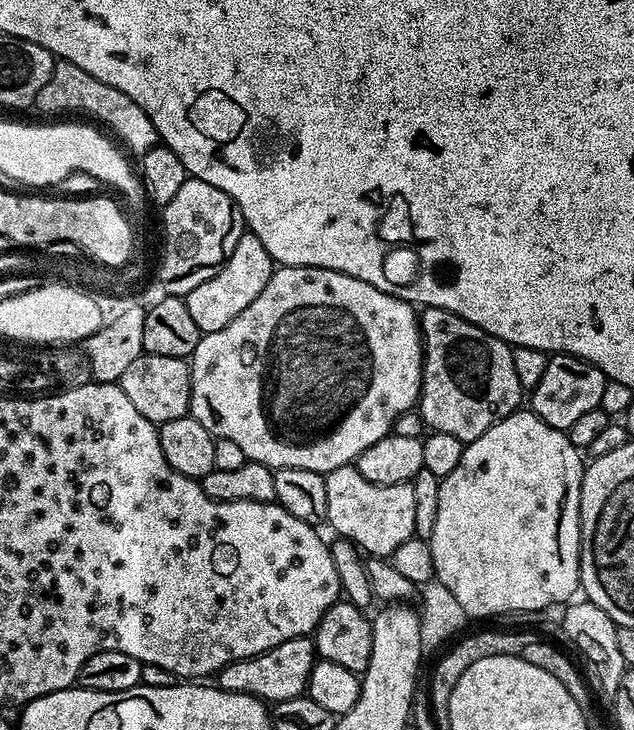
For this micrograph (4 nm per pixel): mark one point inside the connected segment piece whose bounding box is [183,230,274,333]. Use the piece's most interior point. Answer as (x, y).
(215, 303)

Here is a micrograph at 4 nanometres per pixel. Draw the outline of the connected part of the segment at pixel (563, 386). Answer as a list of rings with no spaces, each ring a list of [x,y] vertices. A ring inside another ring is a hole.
[[[567,354],[549,355],[548,365],[546,370],[542,370],[538,386],[530,392],[531,411],[552,428],[567,430],[570,426],[574,426],[574,422],[578,422],[578,418],[582,418],[582,414],[590,414],[590,410],[600,407],[605,383],[604,371],[596,364]]]

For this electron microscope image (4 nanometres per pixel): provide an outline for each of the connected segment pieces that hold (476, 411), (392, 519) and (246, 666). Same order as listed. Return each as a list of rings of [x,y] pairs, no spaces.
[[[425,307],[418,319],[424,346],[418,411],[431,431],[454,434],[467,442],[521,407],[518,370],[514,370],[512,348],[505,340],[486,334],[450,310]]]
[[[352,464],[328,472],[324,480],[326,522],[337,531],[339,537],[348,539],[361,551],[370,552],[368,554],[376,558],[389,557],[402,542],[413,539],[416,527],[414,526],[414,488],[411,481],[395,483],[394,486],[367,482]]]
[[[308,636],[290,638],[257,656],[235,660],[218,673],[219,687],[227,692],[255,696],[257,700],[275,702],[305,695],[312,668],[317,662],[315,643]]]

